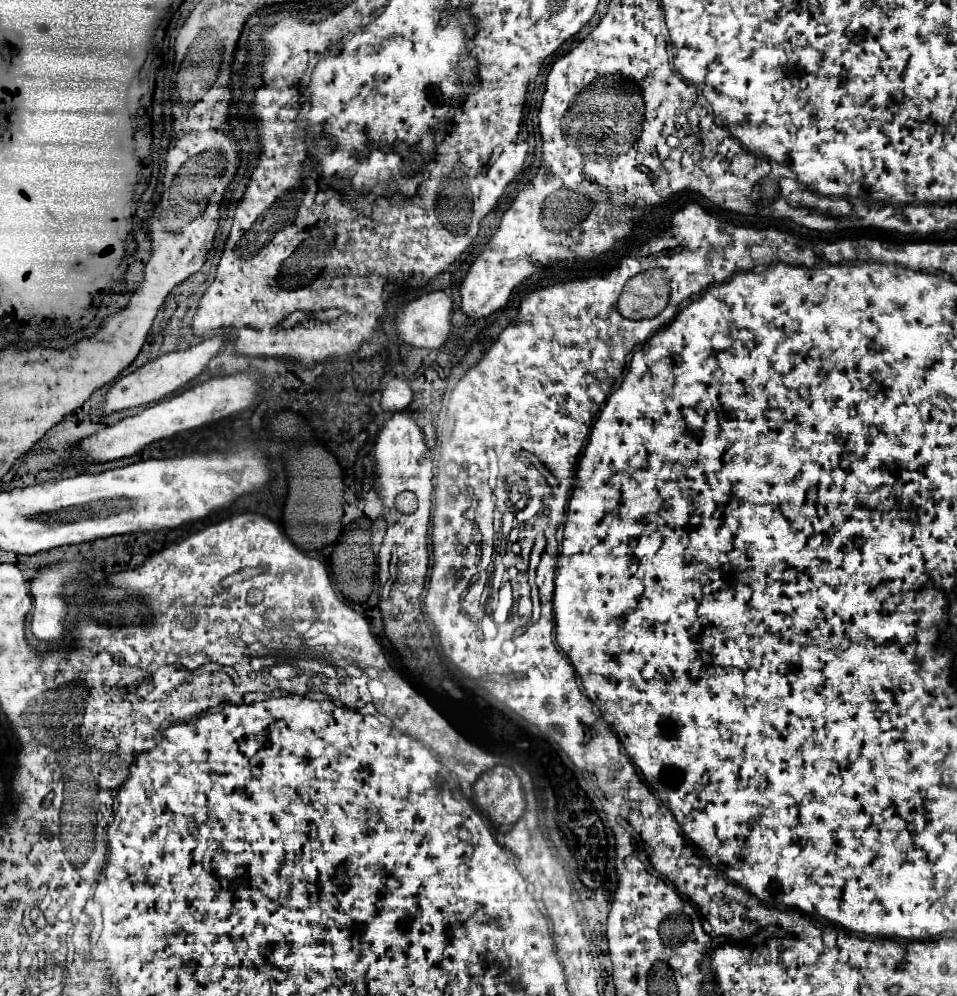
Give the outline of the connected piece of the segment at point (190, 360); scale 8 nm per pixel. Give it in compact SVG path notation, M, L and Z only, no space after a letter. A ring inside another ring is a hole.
M211 337L195 347L189 347L185 351L177 351L177 353L169 353L163 355L143 367L139 367L137 371L121 377L115 381L115 385L107 391L105 401L103 401L103 413L115 413L115 411L123 411L123 409L131 409L143 403L151 403L157 401L169 393L173 393L177 387L185 385L189 379L193 379L195 375L199 375L203 371L203 367L209 363L209 359L219 351L221 347L221 337ZM195 363L197 363L197 373L195 373Z

